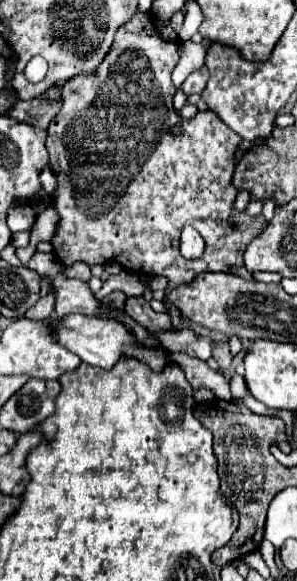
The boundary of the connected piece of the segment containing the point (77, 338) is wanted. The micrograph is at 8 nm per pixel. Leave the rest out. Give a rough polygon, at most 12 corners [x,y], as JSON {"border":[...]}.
{"border":[[71,313],[51,325],[55,341],[93,367],[121,353],[161,371],[171,359],[139,347],[115,319]]}

